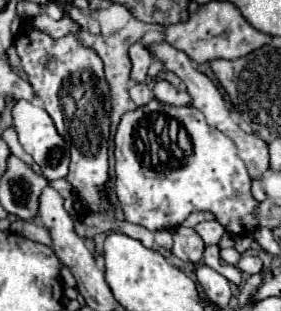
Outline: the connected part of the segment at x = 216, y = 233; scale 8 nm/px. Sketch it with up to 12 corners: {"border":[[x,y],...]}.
{"border":[[217,221],[197,223],[205,245],[217,245],[223,227]]}

